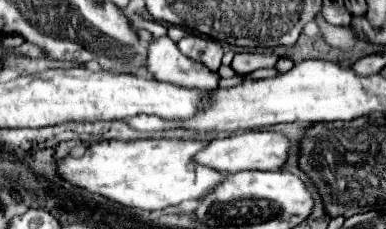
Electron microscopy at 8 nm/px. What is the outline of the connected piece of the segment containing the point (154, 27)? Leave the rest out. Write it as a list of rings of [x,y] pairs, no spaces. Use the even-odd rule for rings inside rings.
[[[132,17],[130,21],[131,25],[135,29],[137,27],[148,30],[152,34],[153,38],[159,38],[167,35],[167,27],[165,27],[161,22],[149,20],[140,21],[137,17]]]

